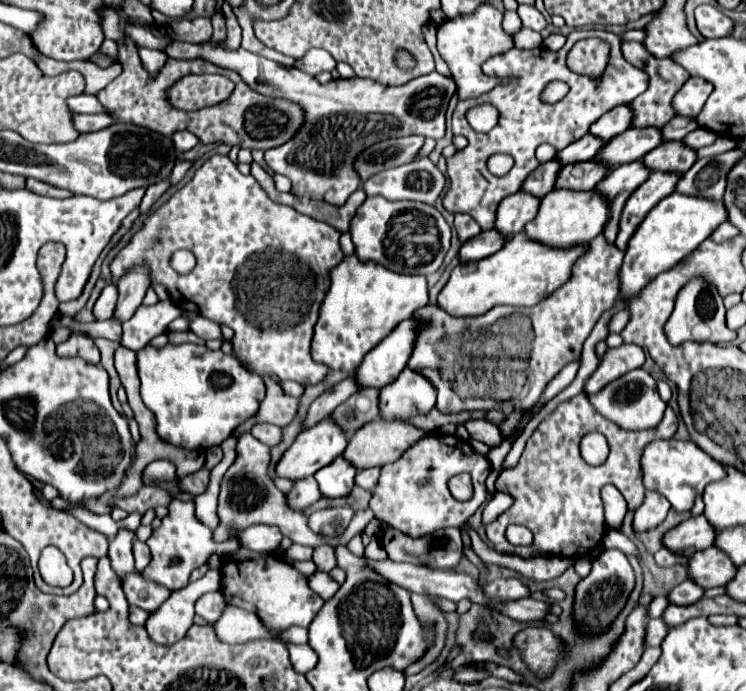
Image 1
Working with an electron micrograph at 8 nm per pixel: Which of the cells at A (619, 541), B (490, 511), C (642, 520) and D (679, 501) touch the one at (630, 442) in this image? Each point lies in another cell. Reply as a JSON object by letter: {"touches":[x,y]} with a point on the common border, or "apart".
{"A":{"touches":[603,536]},"B":{"touches":[504,510]},"C":{"touches":[641,501]},"D":{"touches":[641,455]}}

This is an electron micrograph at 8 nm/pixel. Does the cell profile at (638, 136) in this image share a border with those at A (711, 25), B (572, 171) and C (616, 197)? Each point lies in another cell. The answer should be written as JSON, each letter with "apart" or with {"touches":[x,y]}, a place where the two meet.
{"A":"apart","B":{"touches":[603,163]},"C":{"touches":[625,163]}}

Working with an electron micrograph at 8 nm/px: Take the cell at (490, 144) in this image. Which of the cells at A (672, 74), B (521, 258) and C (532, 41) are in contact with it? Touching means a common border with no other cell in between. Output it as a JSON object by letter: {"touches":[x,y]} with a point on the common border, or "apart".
{"A":{"touches":[639,68]},"B":"apart","C":{"touches":[527,48]}}

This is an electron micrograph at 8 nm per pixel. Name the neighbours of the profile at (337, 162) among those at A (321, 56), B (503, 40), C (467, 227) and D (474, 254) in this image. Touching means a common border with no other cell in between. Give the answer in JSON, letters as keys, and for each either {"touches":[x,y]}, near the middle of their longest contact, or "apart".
{"A":{"touches":[304,70]},"B":{"touches":[454,83]},"C":"apart","D":"apart"}

